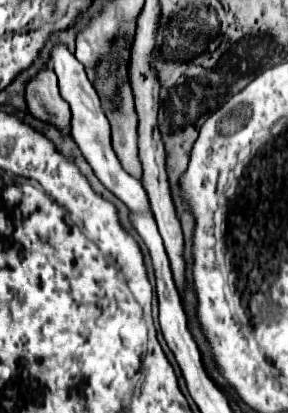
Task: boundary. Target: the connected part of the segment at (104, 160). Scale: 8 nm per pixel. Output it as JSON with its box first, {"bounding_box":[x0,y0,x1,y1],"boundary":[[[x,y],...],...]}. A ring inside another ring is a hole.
{"bounding_box":[50,42,150,212],"boundary":[[[58,42],[52,46],[50,50],[52,56],[52,64],[54,64],[54,72],[58,76],[58,84],[60,84],[60,94],[66,98],[66,102],[72,108],[72,136],[78,144],[78,148],[82,150],[84,158],[88,160],[88,164],[92,166],[94,174],[98,176],[98,180],[112,192],[116,194],[132,212],[150,212],[150,202],[146,196],[146,190],[142,188],[142,184],[134,178],[128,176],[126,170],[122,170],[120,160],[116,158],[116,152],[112,150],[110,144],[110,122],[104,116],[102,108],[100,108],[100,98],[92,86],[92,82],[86,76],[84,66],[76,60],[74,54],[70,54],[68,46]]]}

